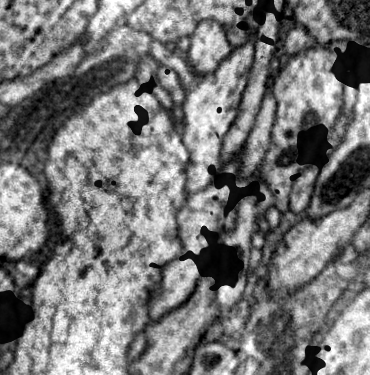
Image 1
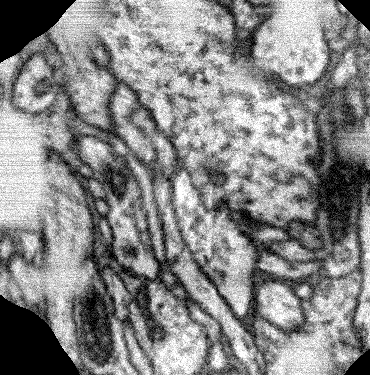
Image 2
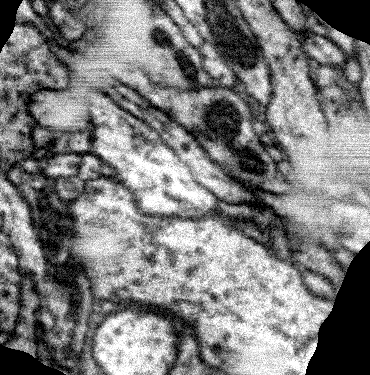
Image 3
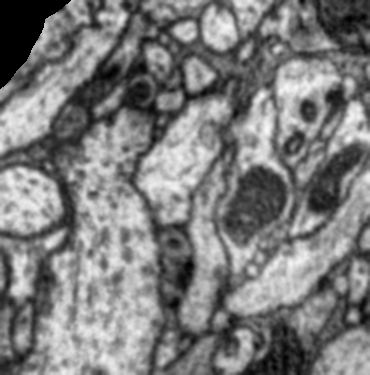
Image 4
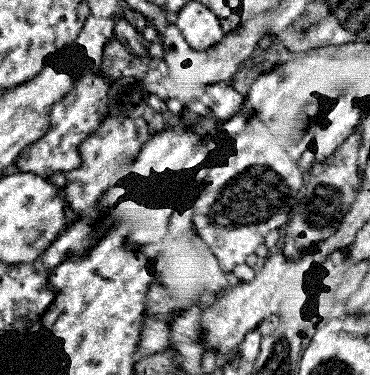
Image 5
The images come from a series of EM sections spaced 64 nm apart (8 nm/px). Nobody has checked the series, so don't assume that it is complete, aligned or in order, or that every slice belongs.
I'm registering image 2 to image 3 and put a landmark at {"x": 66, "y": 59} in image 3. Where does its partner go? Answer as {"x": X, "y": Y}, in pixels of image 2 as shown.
{"x": 250, "y": 348}

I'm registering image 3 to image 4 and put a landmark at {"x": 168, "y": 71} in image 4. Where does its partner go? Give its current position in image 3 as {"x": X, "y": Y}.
{"x": 68, "y": 162}

